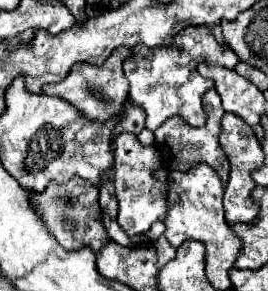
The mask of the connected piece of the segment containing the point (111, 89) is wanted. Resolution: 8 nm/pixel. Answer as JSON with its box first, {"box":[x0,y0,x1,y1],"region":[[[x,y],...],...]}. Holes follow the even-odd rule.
{"box":[43,48,131,122],"region":[[[117,48],[101,66],[85,66],[85,62],[79,62],[77,66],[73,66],[73,70],[67,74],[67,78],[63,82],[43,86],[43,94],[65,98],[71,104],[75,104],[87,118],[103,122],[109,116],[113,116],[117,110],[121,110],[121,104],[127,100],[129,83],[122,69],[123,62],[127,58],[131,58],[131,50],[129,48]],[[95,92],[101,98],[97,98]]]}

